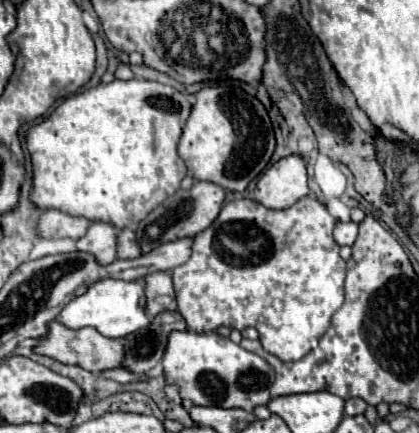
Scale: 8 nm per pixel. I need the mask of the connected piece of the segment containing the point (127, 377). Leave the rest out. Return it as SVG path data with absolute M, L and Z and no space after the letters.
M121 367L103 371L103 377L105 377L105 379L113 379L113 381L117 381L117 383L129 383L129 381L137 381L137 379L147 379L147 375L135 375L135 373L129 373L129 371L121 369Z

